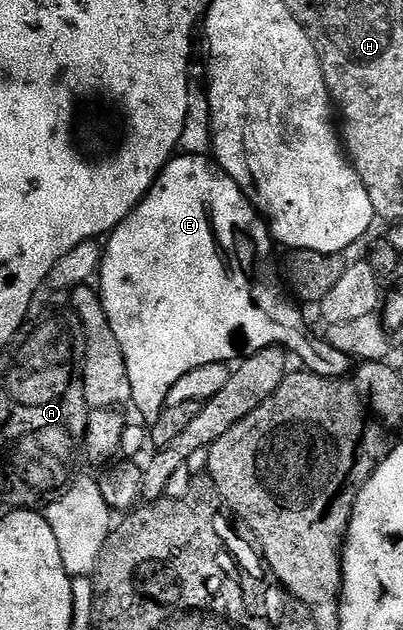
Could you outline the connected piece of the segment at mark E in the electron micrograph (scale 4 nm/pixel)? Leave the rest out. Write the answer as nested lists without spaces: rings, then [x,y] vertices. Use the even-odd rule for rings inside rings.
[[[180,153],[178,156],[172,157],[167,167],[162,170],[155,183],[149,188],[147,195],[137,204],[134,212],[119,227],[111,231],[103,246],[103,262],[99,265],[97,289],[103,300],[109,324],[113,328],[113,336],[117,336],[117,344],[121,344],[121,352],[125,356],[125,364],[129,368],[131,402],[139,409],[141,416],[139,418],[144,423],[150,424],[159,419],[160,409],[167,405],[169,388],[173,388],[173,384],[177,384],[177,380],[181,380],[181,376],[185,376],[185,372],[193,372],[193,368],[201,368],[201,364],[217,364],[218,362],[231,364],[246,355],[256,354],[259,350],[270,346],[282,346],[294,357],[296,354],[303,361],[300,363],[317,376],[345,378],[352,373],[353,359],[345,356],[345,352],[341,352],[339,347],[330,346],[326,337],[314,338],[307,331],[307,322],[303,319],[302,312],[298,310],[300,307],[289,297],[284,283],[275,282],[281,278],[281,270],[280,267],[279,270],[275,267],[275,254],[271,251],[271,246],[273,247],[271,231],[254,204],[247,199],[242,188],[224,172],[218,161],[202,154]]]

